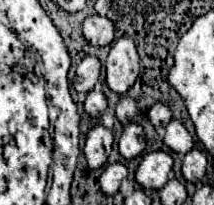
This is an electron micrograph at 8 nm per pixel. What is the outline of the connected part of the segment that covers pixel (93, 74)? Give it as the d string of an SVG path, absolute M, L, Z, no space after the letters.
M85 57L77 67L77 77L73 83L73 89L77 93L89 93L95 83L99 81L99 59L97 57Z

